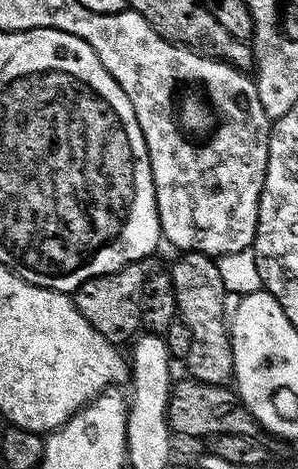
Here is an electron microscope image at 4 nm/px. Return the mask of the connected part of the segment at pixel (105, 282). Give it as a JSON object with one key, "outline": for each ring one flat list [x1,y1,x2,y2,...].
{"outline":[[138,260,117,271,110,271,90,278,77,288,73,294,74,304,81,315,109,343,123,345,141,328,139,321,140,303,144,281,152,273,149,260]]}

